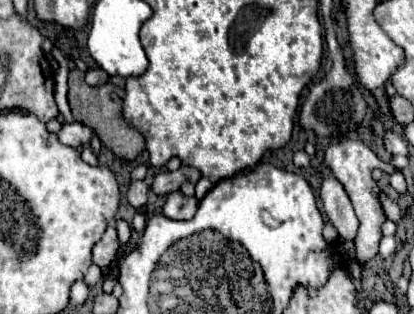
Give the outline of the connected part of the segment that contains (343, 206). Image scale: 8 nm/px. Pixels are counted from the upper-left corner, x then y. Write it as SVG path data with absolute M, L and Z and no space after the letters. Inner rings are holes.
M332 175L322 181L320 187L320 199L324 203L324 213L332 221L332 225L338 229L340 237L344 239L354 239L358 231L358 219L354 215L352 203L338 179Z

